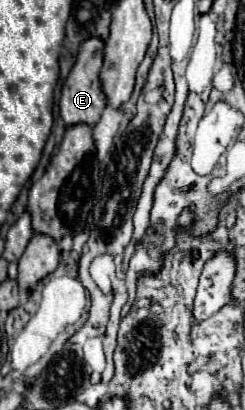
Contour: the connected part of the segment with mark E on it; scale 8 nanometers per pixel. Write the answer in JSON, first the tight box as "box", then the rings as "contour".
{"box":[59,34,107,126],"contour":[[[97,34],[83,40],[83,44],[79,46],[75,66],[71,68],[67,80],[63,82],[59,108],[61,108],[61,116],[63,116],[67,126],[73,126],[77,122],[87,122],[87,124],[95,126],[103,108],[105,108],[107,98],[105,98],[105,92],[103,92],[101,80],[99,80],[99,72],[101,72],[101,66],[103,66],[103,44],[105,44],[105,40]]]}

